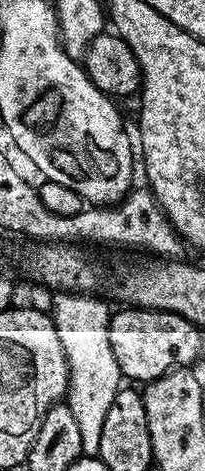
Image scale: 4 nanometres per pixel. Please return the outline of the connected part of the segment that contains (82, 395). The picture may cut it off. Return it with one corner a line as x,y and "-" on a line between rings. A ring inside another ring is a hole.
58,292
51,316
57,332
65,367
68,370
67,404
81,431
100,426
101,419
113,401
123,378
106,339
111,309
98,298
84,293

